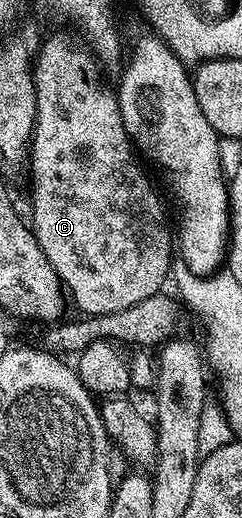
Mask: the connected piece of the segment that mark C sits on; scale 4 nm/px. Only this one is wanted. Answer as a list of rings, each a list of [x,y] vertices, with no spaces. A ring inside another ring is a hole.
[[[55,32],[51,37],[44,39],[39,46],[39,54],[35,57],[35,93],[37,94],[37,110],[35,111],[35,130],[31,133],[31,142],[29,145],[29,165],[31,164],[31,220],[29,216],[29,227],[32,232],[35,233],[37,242],[41,246],[41,250],[45,254],[45,258],[49,258],[49,266],[53,266],[53,270],[57,274],[57,278],[63,283],[66,295],[69,297],[70,303],[71,300],[80,308],[80,313],[83,316],[108,316],[114,312],[120,312],[121,310],[129,310],[129,306],[137,306],[137,302],[145,302],[145,298],[150,296],[160,295],[163,283],[167,280],[167,271],[171,268],[171,252],[173,256],[173,228],[167,225],[167,212],[163,209],[163,200],[159,197],[159,192],[157,189],[151,185],[151,180],[147,177],[147,172],[143,169],[144,161],[140,159],[137,155],[137,149],[134,144],[131,143],[129,134],[125,130],[125,122],[121,118],[121,110],[119,109],[119,97],[117,95],[116,89],[111,88],[109,85],[103,81],[103,72],[104,69],[101,67],[100,61],[97,59],[94,51],[86,43],[83,44],[75,36],[70,36],[67,32]]]

